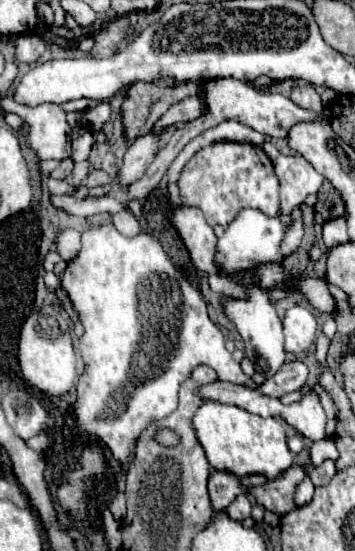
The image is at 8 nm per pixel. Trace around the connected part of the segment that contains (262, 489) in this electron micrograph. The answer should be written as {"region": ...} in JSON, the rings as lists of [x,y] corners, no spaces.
{"region":[[[300,466],[288,468],[280,478],[266,482],[264,486],[252,486],[248,492],[256,498],[258,504],[262,504],[266,510],[276,514],[288,514],[296,508],[294,504],[294,488],[304,478],[304,470]]]}

